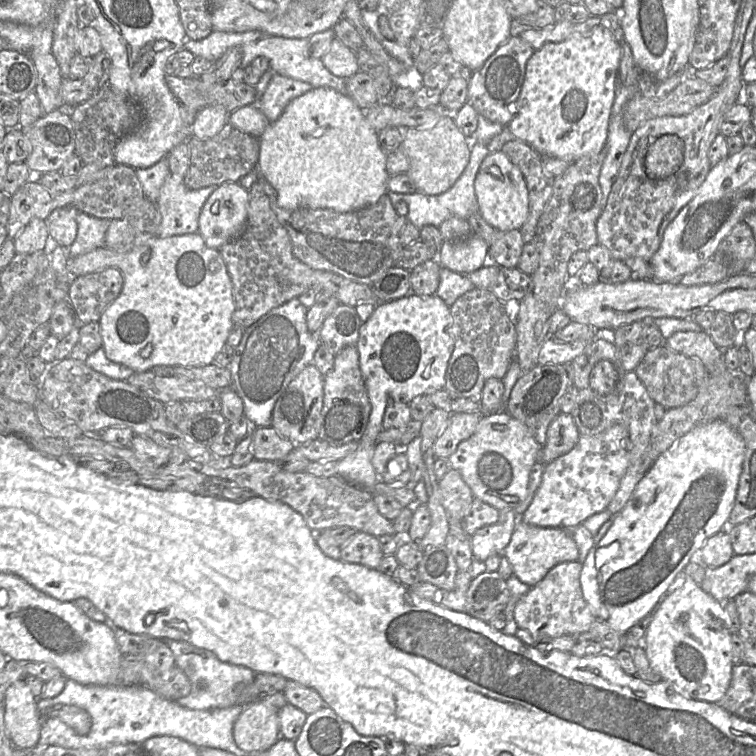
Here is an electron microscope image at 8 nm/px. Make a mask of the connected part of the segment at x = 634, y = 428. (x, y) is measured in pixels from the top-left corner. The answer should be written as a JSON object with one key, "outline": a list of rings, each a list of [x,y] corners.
{"outline":[[[635,370],[626,371],[620,393],[609,400],[600,400],[588,390],[579,390],[572,416],[580,435],[600,434],[615,424],[624,425],[629,432],[631,450],[628,468],[620,480],[619,488],[609,503],[607,510],[612,515],[618,514],[629,501],[635,487],[653,465],[650,458],[650,443],[653,430],[658,422],[655,414],[656,402],[650,397]]]}

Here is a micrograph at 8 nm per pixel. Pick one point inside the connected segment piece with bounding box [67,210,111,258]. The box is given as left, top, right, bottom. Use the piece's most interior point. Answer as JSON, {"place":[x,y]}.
{"place":[91,232]}

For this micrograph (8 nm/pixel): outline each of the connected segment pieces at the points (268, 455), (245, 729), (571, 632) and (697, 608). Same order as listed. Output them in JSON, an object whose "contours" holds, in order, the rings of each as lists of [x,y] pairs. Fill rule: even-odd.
{"contours":[[[[252,427],[254,460],[277,461],[288,455],[295,444],[282,437],[273,427]]],[[[264,699],[244,706],[233,727],[235,744],[247,752],[266,751],[280,738],[279,708]]],[[[566,561],[553,567],[546,576],[521,597],[514,609],[518,629],[539,637],[578,636],[587,632],[595,618],[584,600],[580,585],[583,564]]],[[[682,573],[675,586],[660,601],[652,614],[643,640],[643,648],[652,669],[686,699],[718,703],[726,693],[733,670],[731,621],[721,604],[704,592],[690,576]]]]}

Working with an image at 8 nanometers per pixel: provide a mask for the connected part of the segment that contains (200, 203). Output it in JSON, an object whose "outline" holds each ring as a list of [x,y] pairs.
{"outline":[[[168,176],[156,203],[161,214],[158,236],[168,238],[197,233],[201,210],[217,187],[212,185],[191,190],[185,186],[184,178]]]}

